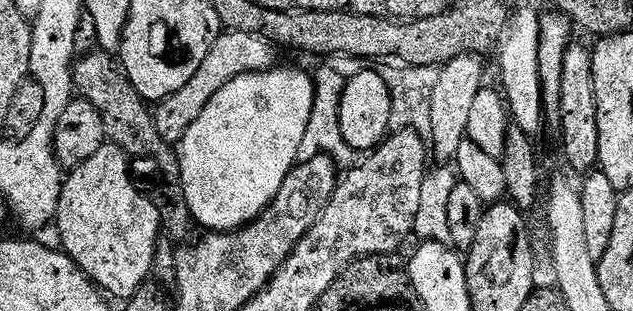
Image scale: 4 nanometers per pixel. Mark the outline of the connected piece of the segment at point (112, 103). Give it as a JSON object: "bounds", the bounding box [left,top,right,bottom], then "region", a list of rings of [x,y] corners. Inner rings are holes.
{"bounds":[72,49,180,185],"region":[[[99,49],[89,55],[80,55],[72,68],[72,85],[79,98],[90,101],[102,117],[107,142],[121,147],[130,157],[153,159],[168,174],[173,185],[180,182],[180,164],[175,150],[160,136],[156,128],[156,116],[149,104],[130,85],[124,69],[109,52]]]}

